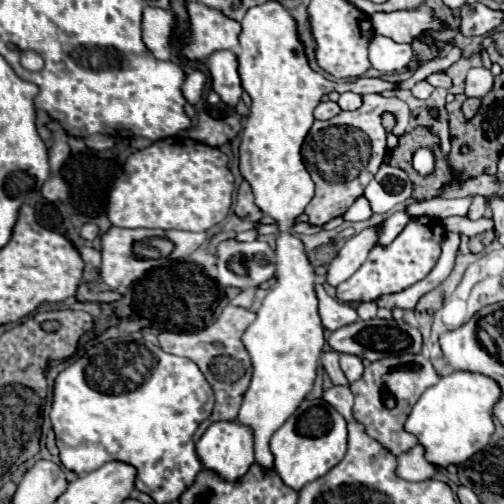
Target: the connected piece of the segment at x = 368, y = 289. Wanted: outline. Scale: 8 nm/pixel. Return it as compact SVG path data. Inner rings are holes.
M430 216L412 218L412 224L388 246L374 246L366 262L342 284L336 286L336 296L342 302L372 302L384 294L394 294L410 288L430 274L438 256L440 240L444 240L444 224Z

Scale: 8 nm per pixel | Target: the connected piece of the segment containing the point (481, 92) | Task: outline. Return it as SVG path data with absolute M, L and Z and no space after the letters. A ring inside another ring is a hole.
M472 68L466 76L466 96L484 98L494 86L494 76L486 68Z

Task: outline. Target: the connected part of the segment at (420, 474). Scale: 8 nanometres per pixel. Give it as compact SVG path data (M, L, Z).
M418 444L416 448L404 452L398 456L398 476L404 480L412 480L412 482L422 482L422 480L430 480L434 474L438 474L438 466L430 464L424 458L424 446Z

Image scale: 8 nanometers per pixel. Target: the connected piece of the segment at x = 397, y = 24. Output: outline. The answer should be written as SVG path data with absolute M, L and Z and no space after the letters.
M418 8L412 12L376 12L370 16L374 32L388 36L394 42L412 42L426 30L444 30L446 24L432 8Z

